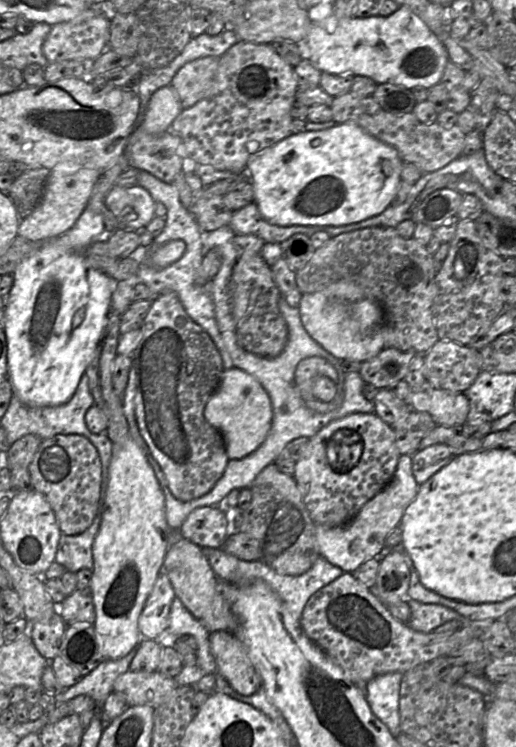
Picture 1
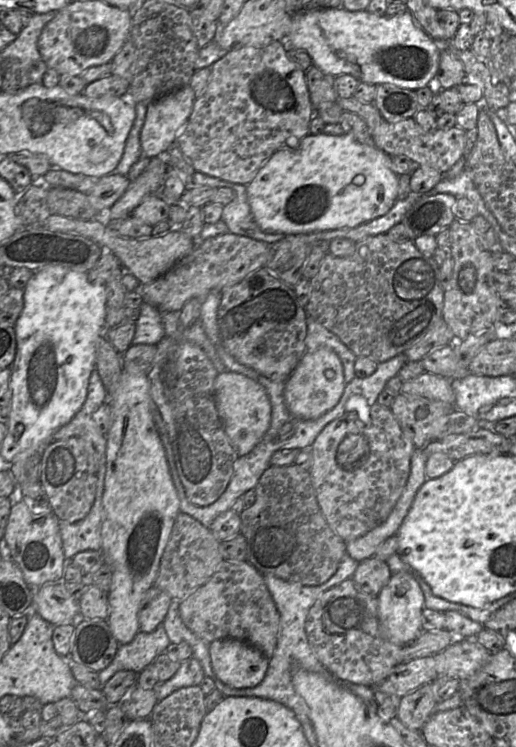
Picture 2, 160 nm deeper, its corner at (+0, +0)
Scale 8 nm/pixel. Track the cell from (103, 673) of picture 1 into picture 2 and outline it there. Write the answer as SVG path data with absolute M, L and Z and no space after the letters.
M159 625L151 633L139 632L128 644L119 646L112 662L98 672L98 678L104 685L119 671L130 670L136 673L151 665L170 644L165 628Z

